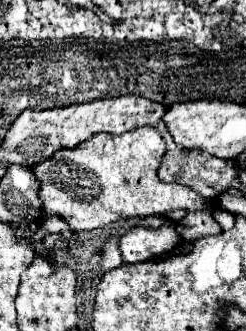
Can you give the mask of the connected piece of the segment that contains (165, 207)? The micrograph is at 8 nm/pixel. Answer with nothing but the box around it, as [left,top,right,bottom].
[33,127,217,231]

